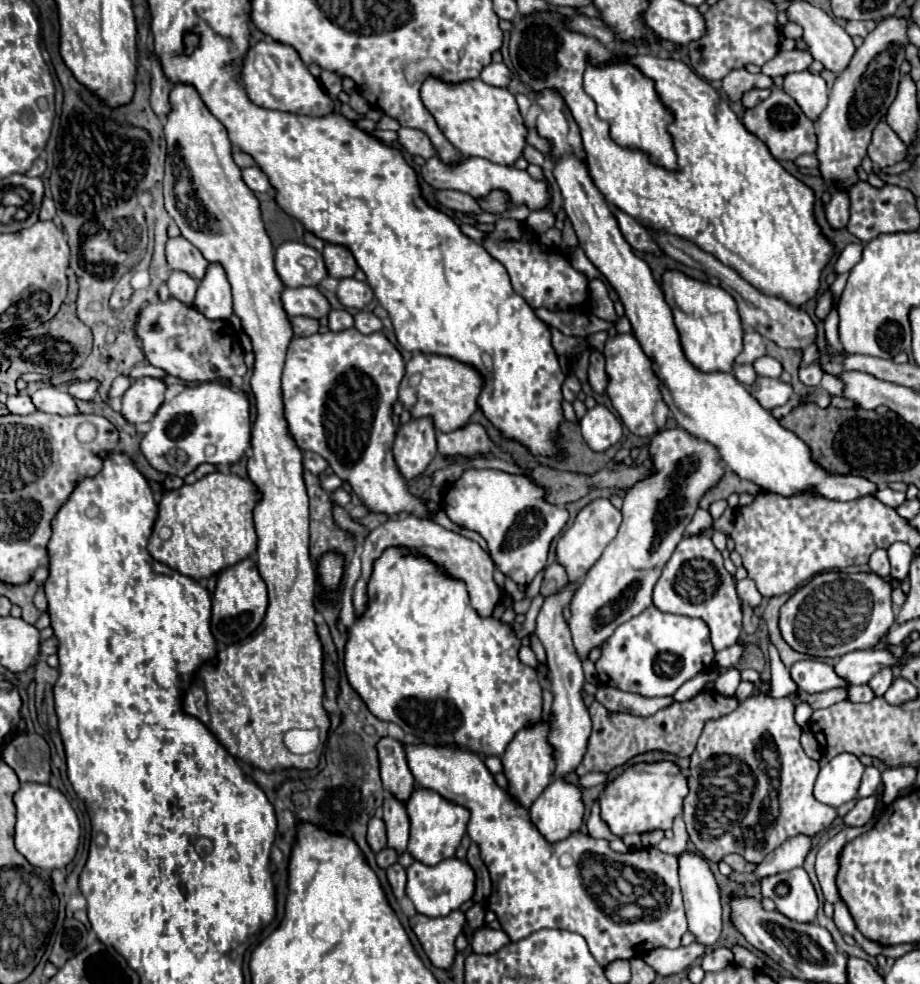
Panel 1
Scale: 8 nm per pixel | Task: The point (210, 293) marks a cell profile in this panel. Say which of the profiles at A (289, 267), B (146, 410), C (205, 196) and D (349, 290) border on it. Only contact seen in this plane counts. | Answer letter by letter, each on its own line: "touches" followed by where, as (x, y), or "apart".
A: apart
B: apart
C: touches (227, 281)
D: apart

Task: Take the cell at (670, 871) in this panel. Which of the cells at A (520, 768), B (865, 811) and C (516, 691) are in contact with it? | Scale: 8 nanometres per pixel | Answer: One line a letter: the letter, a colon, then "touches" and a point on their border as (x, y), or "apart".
A: touches (515, 800)
B: apart
C: touches (451, 746)

